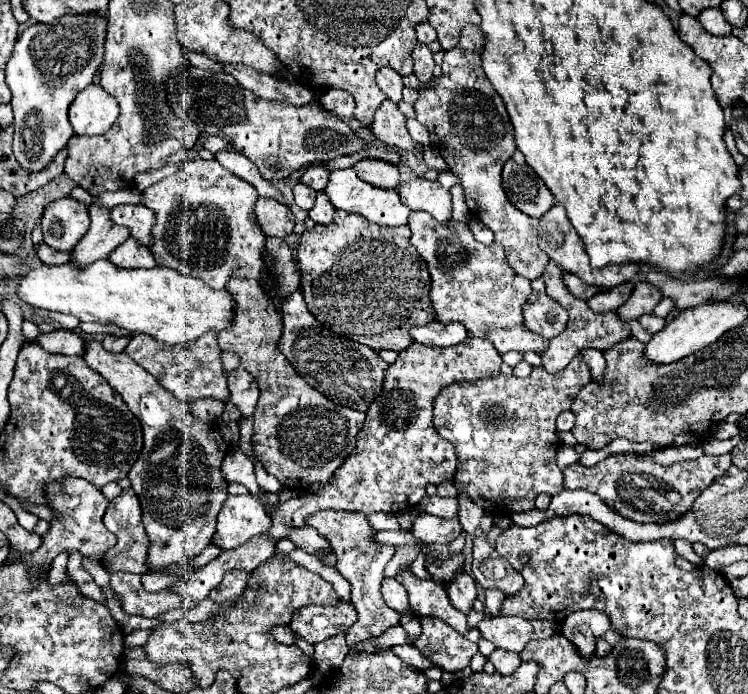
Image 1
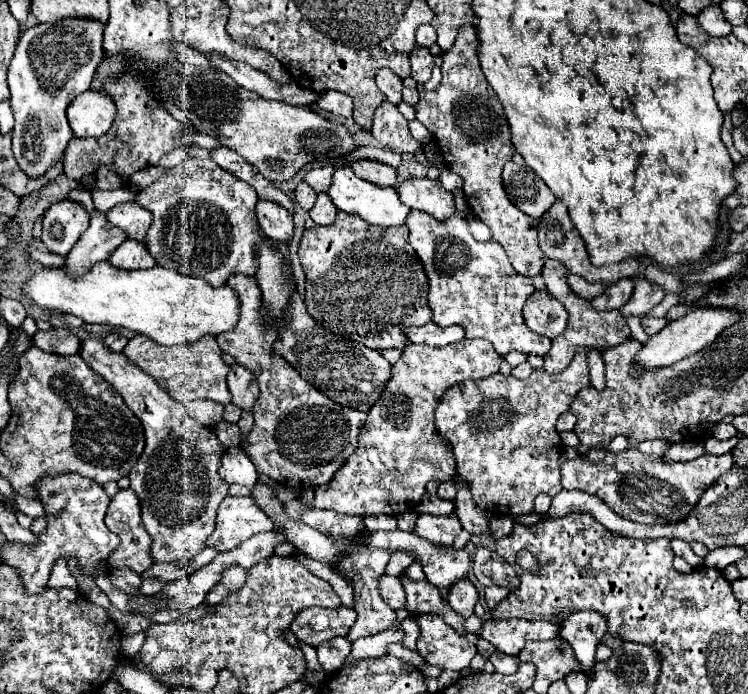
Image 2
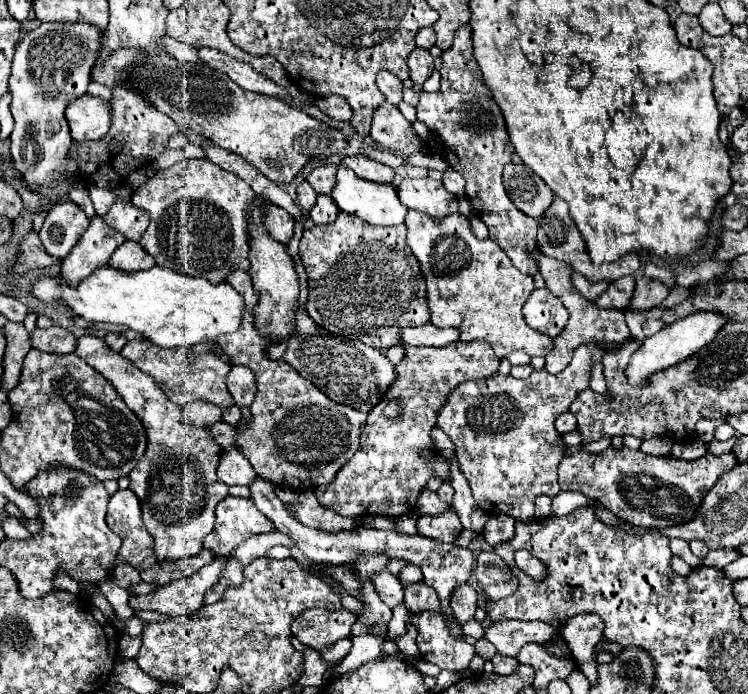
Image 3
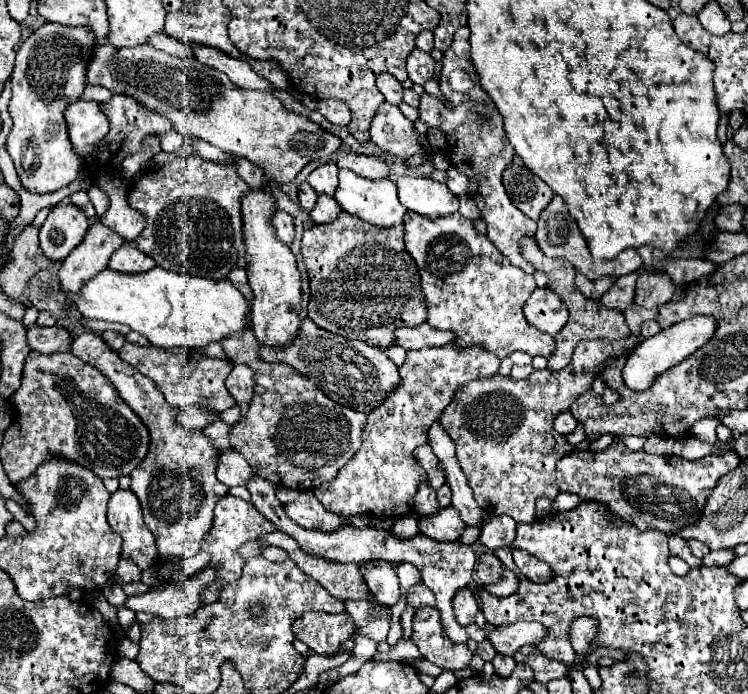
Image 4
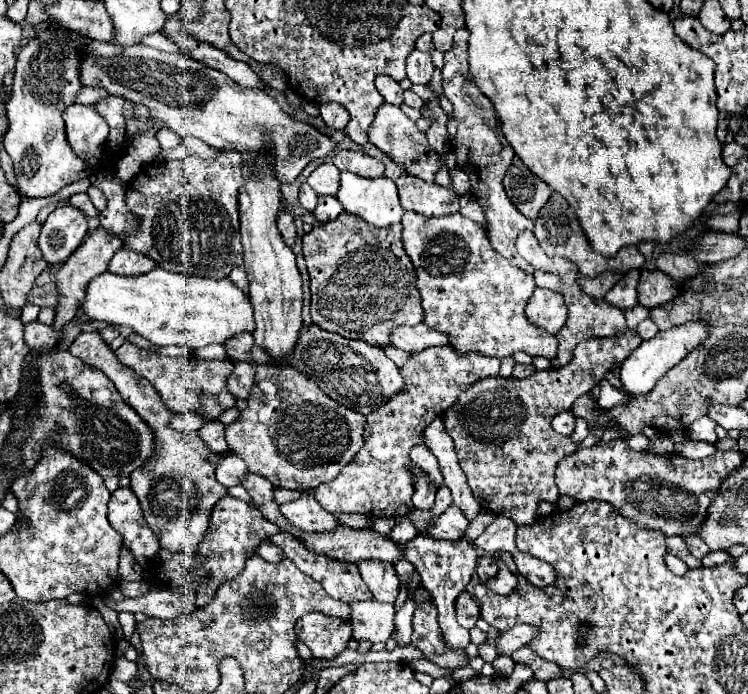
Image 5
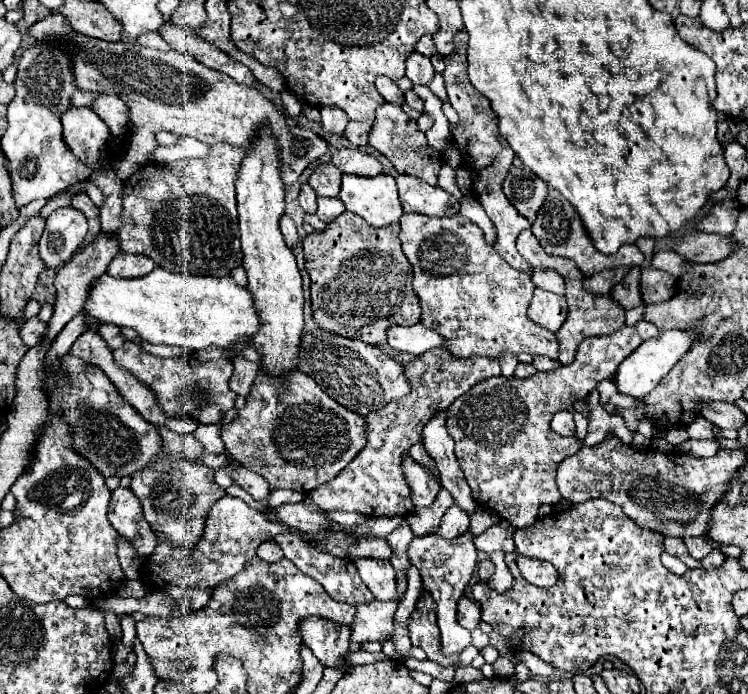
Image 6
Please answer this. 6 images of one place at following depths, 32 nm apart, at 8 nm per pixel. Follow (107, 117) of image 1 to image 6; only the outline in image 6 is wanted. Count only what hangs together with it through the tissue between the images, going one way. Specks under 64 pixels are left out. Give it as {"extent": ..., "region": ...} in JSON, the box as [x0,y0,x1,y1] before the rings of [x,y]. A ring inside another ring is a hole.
{"extent":[62,106,110,168],"region":[[[70,106],[62,116],[64,142],[74,156],[90,168],[100,168],[106,156],[110,130],[104,120],[90,106]]]}

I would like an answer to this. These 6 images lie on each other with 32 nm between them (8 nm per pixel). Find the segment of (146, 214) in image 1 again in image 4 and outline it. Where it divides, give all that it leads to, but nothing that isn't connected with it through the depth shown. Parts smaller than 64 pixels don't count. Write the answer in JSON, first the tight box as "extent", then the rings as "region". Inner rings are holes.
{"extent":[98,178,146,240],"region":[[[118,178],[104,180],[104,182],[106,184],[98,184],[98,186],[110,194],[112,202],[110,202],[110,208],[100,216],[100,220],[114,232],[120,232],[120,236],[124,236],[126,240],[136,240],[146,226],[146,220],[144,220],[146,216],[128,206],[124,198],[122,182]]]}

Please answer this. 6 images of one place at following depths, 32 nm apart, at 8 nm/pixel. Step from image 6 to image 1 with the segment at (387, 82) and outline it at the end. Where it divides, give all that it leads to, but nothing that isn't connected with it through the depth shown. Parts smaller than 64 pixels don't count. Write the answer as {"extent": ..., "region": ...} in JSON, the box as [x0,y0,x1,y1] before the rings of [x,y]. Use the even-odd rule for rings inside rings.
{"extent":[376,66,404,104],"region":[[[390,66],[380,68],[376,72],[376,82],[378,82],[380,90],[388,96],[388,100],[392,100],[396,104],[402,100],[402,88],[404,88],[404,84],[402,84],[402,76],[394,68],[390,68]]]}

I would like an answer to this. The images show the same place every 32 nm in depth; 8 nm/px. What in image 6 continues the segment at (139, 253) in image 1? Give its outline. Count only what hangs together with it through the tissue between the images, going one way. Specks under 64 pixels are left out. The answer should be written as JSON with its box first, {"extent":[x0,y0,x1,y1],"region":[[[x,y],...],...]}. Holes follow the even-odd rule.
{"extent":[108,252,156,278],"region":[[[118,252],[118,256],[108,266],[108,272],[112,272],[116,278],[138,278],[150,274],[154,268],[156,264],[148,256]]]}

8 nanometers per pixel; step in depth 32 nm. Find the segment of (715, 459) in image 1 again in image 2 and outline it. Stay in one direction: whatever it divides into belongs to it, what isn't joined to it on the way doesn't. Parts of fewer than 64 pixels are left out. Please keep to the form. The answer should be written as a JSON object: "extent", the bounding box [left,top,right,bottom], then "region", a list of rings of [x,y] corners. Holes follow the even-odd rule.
{"extent":[562,448,732,524],"region":[[[630,448],[624,452],[608,452],[604,460],[596,464],[586,464],[582,456],[576,460],[564,462],[562,486],[566,490],[584,490],[588,494],[596,494],[610,510],[618,516],[638,522],[638,524],[670,524],[684,520],[688,512],[692,512],[696,500],[702,492],[716,482],[720,474],[724,474],[732,466],[732,456],[700,456],[690,462],[660,462],[638,450]]]}

